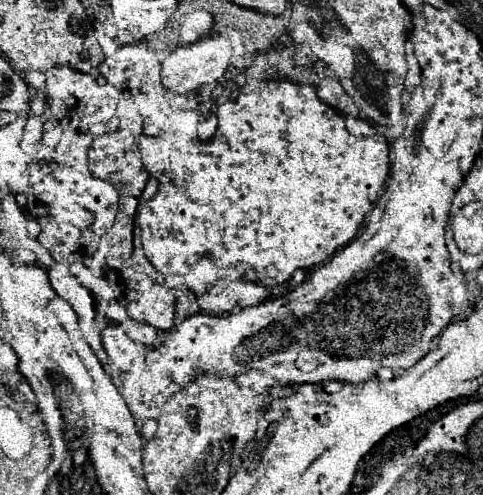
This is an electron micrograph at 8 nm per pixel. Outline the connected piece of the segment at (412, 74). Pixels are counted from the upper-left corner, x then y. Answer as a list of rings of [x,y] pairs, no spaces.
[[[407,59],[407,75],[405,75],[405,91],[411,91],[419,81],[419,65],[415,59]]]

